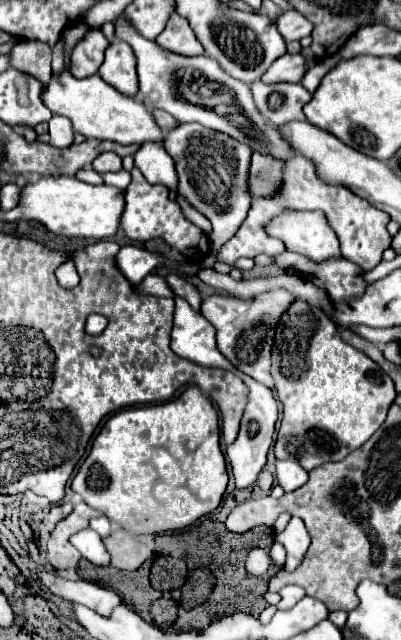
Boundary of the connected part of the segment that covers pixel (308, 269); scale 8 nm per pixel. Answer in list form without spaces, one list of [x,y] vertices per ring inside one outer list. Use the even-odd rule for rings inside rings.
[[[285,251],[285,253],[273,257],[273,267],[285,269],[285,271],[287,269],[299,271],[301,277],[305,277],[311,283],[315,283],[317,287],[325,289],[329,293],[329,297],[333,297],[335,301],[345,299],[345,297],[359,297],[367,285],[361,277],[363,269],[347,259],[315,263],[299,253]]]

